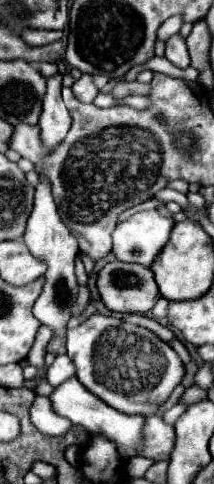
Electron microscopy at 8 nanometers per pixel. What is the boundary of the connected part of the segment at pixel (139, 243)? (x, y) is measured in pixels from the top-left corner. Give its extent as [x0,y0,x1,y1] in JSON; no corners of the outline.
[113,211,175,265]

